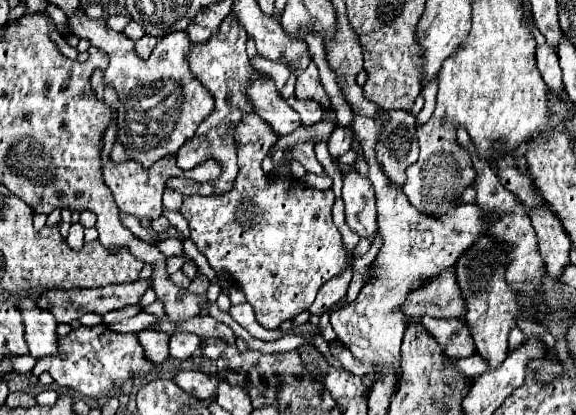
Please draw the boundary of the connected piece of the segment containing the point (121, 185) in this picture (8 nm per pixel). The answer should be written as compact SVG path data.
M175 155L161 157L161 161L153 163L153 167L149 167L149 169L141 167L141 163L137 163L137 161L115 163L113 159L109 159L109 161L103 163L103 179L105 179L107 187L111 189L111 193L115 195L119 211L123 211L127 215L133 215L137 219L149 219L149 221L153 221L153 219L157 219L157 217L163 215L161 195L163 195L163 189L165 189L165 181L169 177L191 177L195 181L213 181L213 179L221 177L221 165L215 159L207 159L201 165L193 167L189 171L183 171L183 169L177 167Z

